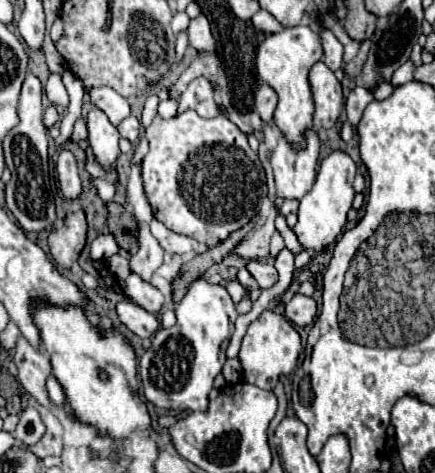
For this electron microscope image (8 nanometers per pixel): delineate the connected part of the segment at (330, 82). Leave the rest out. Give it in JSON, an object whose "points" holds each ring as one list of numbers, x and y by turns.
{"points":[[321,60,311,68,309,82,311,82,311,90,313,90,313,100,315,100,313,126,315,128,333,128,343,110,341,82]]}

